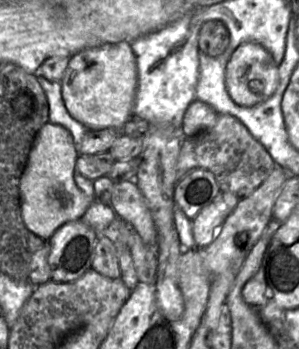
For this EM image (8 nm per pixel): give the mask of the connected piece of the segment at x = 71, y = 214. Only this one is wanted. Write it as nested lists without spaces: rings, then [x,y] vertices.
[[[47,122],[39,130],[21,176],[20,199],[22,217],[27,228],[46,241],[65,223],[81,219],[89,206],[96,200],[85,195],[76,185],[74,174],[77,159],[78,151],[69,130],[52,122]]]

